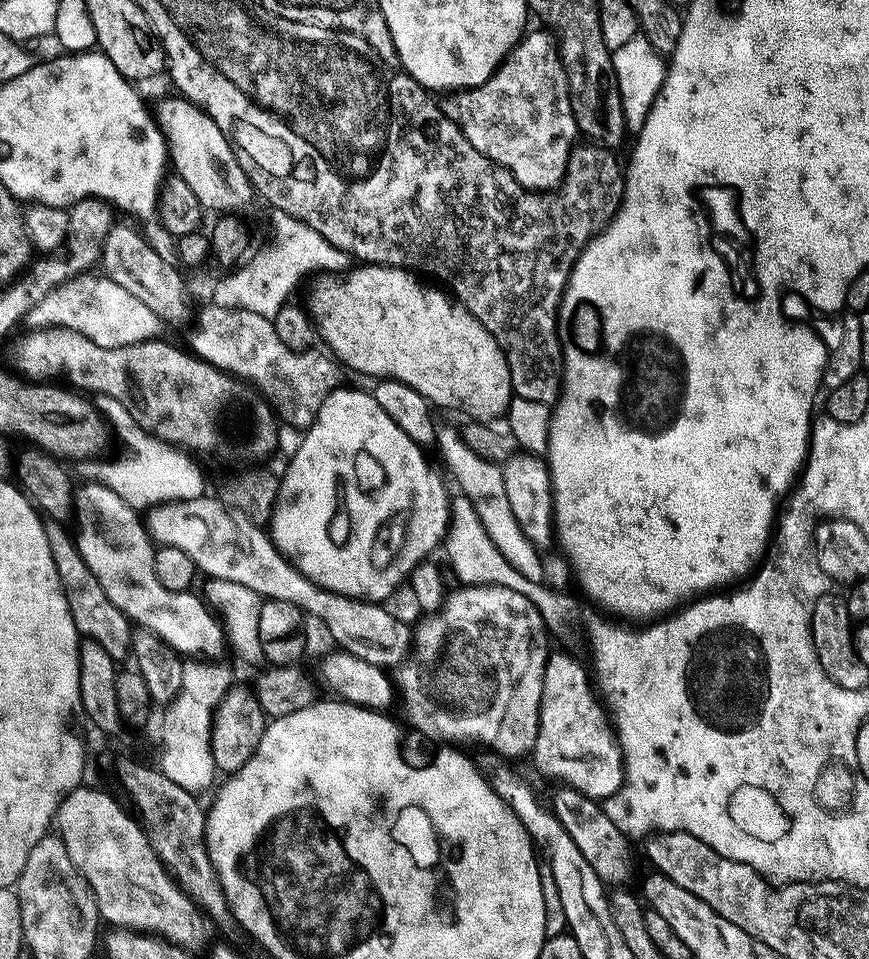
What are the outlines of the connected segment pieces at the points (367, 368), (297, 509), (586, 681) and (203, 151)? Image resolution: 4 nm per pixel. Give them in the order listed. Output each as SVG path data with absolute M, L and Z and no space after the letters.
M364 264L363 266L356 267L353 267L351 271L344 276L346 277L349 275L341 284L336 284L329 290L328 297L324 300L322 336L323 339L324 336L328 339L329 346L333 348L331 351L334 353L335 359L339 361L343 367L345 364L346 367L353 368L356 372L365 372L368 376L376 376L375 378L401 380L406 386L418 390L433 405L441 404L444 408L461 408L462 411L469 412L469 414L472 415L469 417L477 418L482 422L492 422L488 420L494 419L495 416L503 417L505 413L507 413L509 404L514 397L512 379L510 378L510 366L506 362L504 351L500 349L499 342L492 337L490 330L486 330L486 326L482 326L482 322L478 322L478 318L471 316L471 314L469 314L459 302L453 299L447 291L441 290L439 287L417 278L413 273L407 272L405 268L390 268L383 264Z
M338 386L320 407L315 422L303 433L298 452L287 461L288 469L285 470L280 480L280 498L273 512L271 537L276 549L282 555L287 556L303 576L310 578L319 588L324 588L327 592L337 592L355 600L387 602L399 588L405 587L412 571L419 564L427 561L436 547L439 549L445 543L449 532L450 493L448 494L443 478L428 465L428 460L420 448L423 447L417 441L412 440L403 430L393 425L390 414L386 414L386 410L378 406L371 391L363 392L360 388Z
M565 650L553 651L551 653L551 655L549 655L549 657L548 657L548 661L546 662L546 666L544 667L544 702L543 702L542 706L540 707L540 725L538 726L538 738L536 739L536 747L534 749L534 757L536 756L537 766L540 767L541 770L544 771L546 775L557 776L558 779L564 780L564 781L560 781L560 782L563 782L565 785L567 785L567 787L576 788L582 794L586 794L587 796L589 796L590 799L595 800L597 802L603 802L603 801L607 800L609 796L615 795L616 792L618 792L622 788L624 788L624 786L626 784L626 756L625 756L625 753L624 753L624 756L622 753L620 753L621 741L618 739L618 736L617 736L618 741L616 741L616 736L614 733L612 733L612 724L610 721L608 721L608 712L606 709L603 708L602 705L600 705L600 700L598 697L596 697L595 690L592 689L592 680L590 677L588 677L587 670L584 669L583 666L580 665L579 662L575 660L575 658L576 658L576 656L573 655L573 653L571 651L565 651Z
M183 98L164 100L158 111L158 123L168 146L171 167L198 194L198 202L209 213L240 214L252 200L252 184L232 153L233 145L211 116Z

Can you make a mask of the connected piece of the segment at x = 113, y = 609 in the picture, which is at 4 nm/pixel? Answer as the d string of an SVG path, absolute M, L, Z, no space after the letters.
M60 522L49 523L47 525L48 541L54 558L54 566L58 570L60 585L66 594L70 614L74 618L74 626L81 637L102 646L102 650L106 650L106 654L110 654L112 660L123 662L125 659L127 661L132 655L133 625L124 612L118 610L118 606L114 606L110 598L106 598L106 590L102 590L94 574L90 574L89 567L86 566L82 554L76 548L75 539L70 535L69 529L67 532L63 528L64 526Z

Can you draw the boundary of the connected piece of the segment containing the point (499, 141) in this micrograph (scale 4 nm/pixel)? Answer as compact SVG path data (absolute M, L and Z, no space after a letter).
M530 32L505 56L503 64L489 80L476 88L457 91L451 98L445 99L448 101L443 101L442 107L445 114L462 130L470 146L474 146L474 150L495 164L500 164L524 188L531 188L534 192L548 192L559 189L564 183L568 161L572 159L572 149L577 143L578 129L561 45L557 37L555 40L548 32Z

